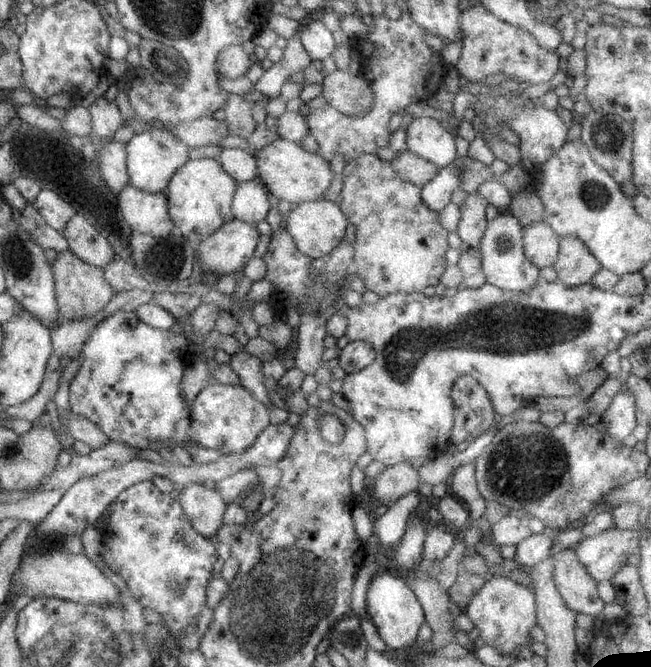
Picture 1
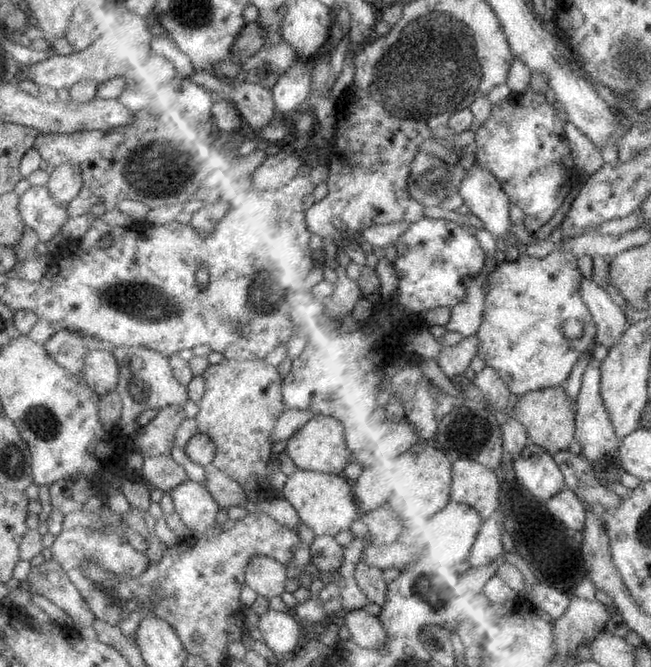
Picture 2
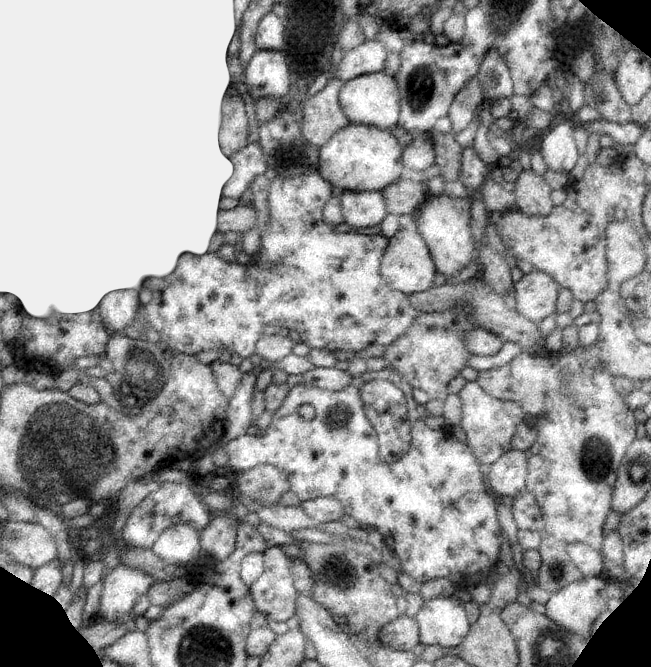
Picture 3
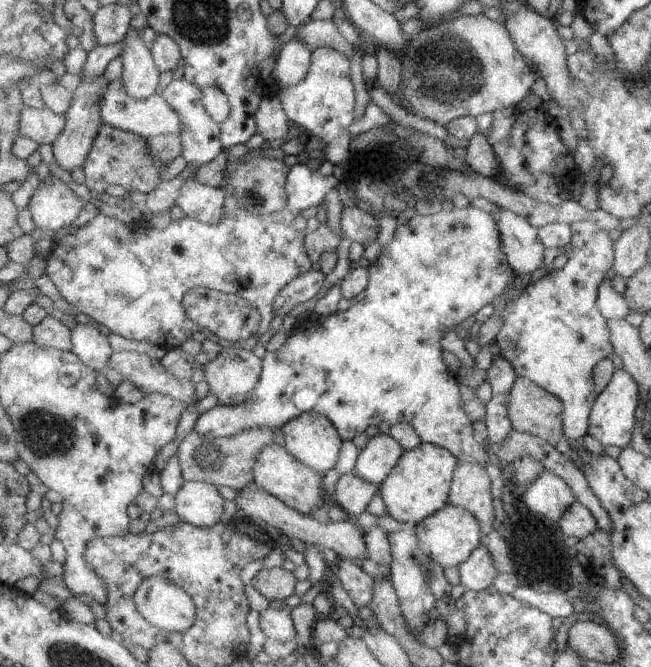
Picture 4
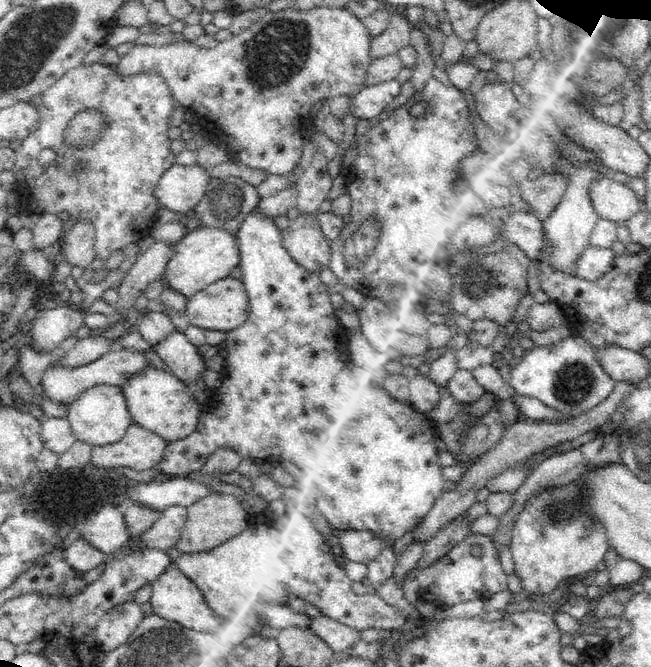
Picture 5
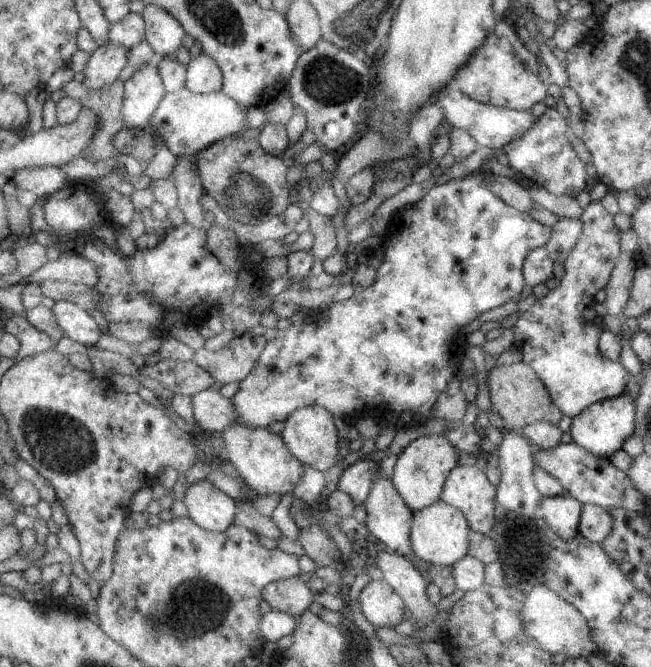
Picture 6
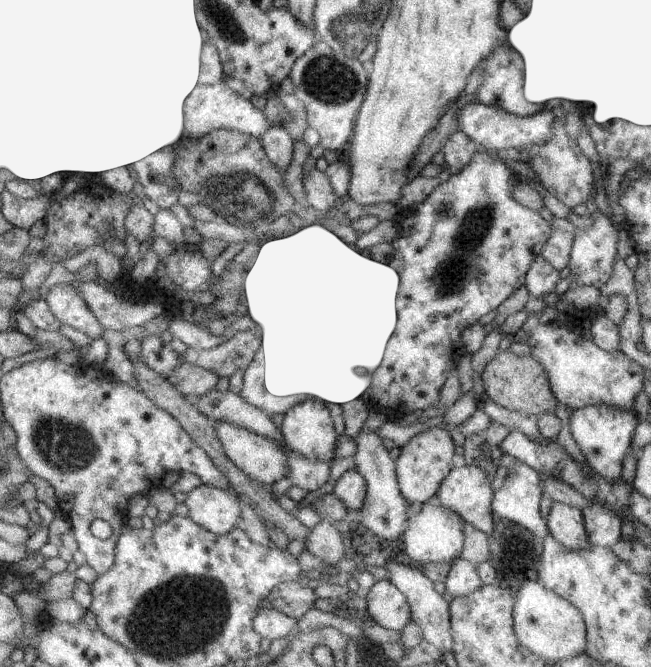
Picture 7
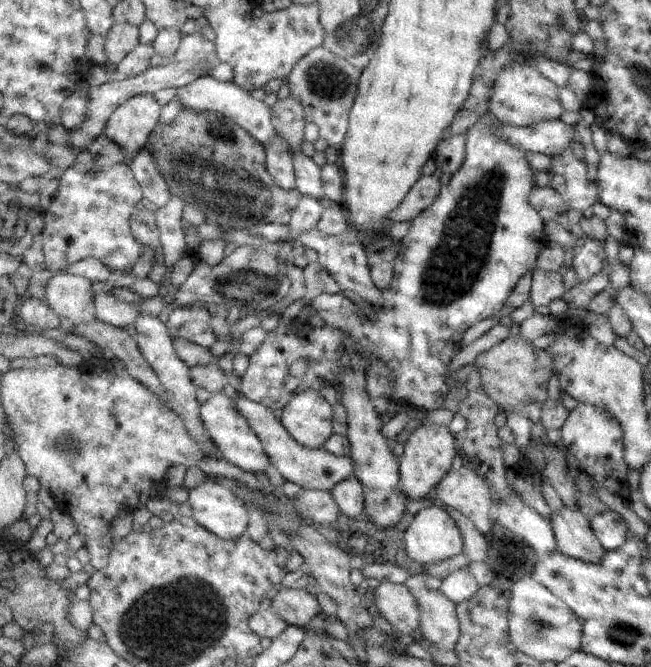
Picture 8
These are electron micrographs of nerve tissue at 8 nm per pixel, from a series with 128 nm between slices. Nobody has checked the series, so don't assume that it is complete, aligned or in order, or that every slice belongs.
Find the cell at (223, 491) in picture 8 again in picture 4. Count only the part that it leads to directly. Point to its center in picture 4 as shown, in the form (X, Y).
(203, 505)

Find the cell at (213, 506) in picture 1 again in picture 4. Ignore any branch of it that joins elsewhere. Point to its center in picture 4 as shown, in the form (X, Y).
(526, 253)

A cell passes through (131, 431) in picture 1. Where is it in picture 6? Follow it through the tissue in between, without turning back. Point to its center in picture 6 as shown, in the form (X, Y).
(560, 343)

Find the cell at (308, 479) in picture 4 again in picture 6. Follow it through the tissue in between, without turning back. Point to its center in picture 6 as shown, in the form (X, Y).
(265, 460)

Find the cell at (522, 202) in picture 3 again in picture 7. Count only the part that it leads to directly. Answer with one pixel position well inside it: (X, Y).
(297, 598)

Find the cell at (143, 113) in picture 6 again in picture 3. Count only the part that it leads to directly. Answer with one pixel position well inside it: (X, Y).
(276, 665)

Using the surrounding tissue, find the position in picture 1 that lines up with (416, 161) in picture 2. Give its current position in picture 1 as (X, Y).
(267, 516)

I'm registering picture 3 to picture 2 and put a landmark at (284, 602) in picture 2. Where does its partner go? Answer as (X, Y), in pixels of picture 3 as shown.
(537, 171)

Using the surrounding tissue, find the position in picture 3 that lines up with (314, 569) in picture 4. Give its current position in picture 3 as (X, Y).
(493, 168)

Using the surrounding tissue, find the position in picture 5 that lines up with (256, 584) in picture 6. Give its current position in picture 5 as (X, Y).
(91, 220)

